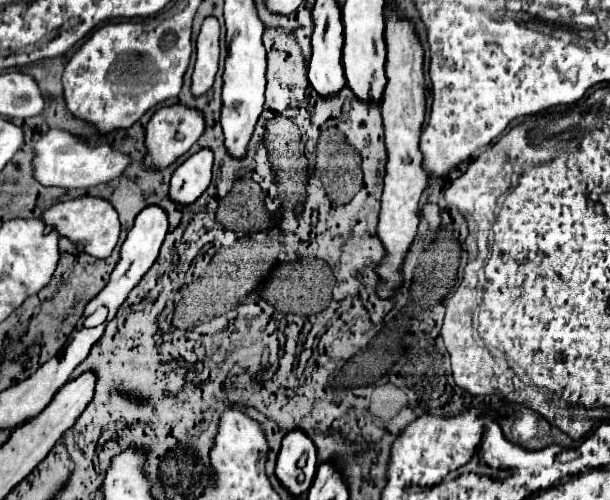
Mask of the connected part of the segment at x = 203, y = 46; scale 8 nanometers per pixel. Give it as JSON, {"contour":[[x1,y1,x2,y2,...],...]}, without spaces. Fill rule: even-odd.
{"contour":[[207,17,197,37,197,61,191,77,193,97,199,97,211,89,217,73,217,61,219,61,219,21,215,17]]}

